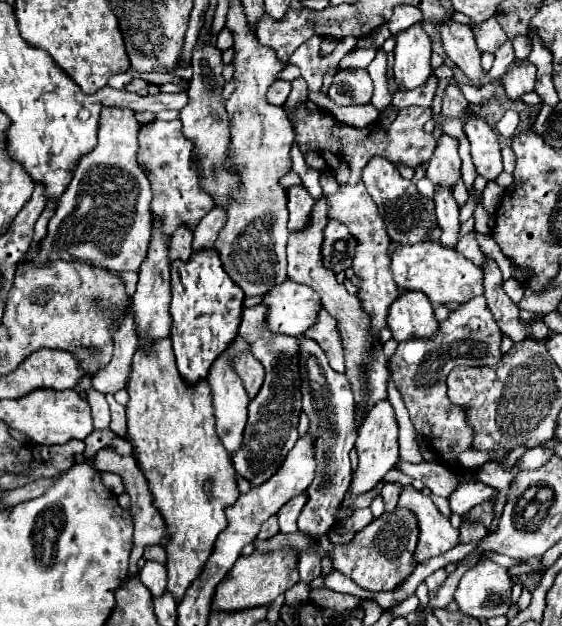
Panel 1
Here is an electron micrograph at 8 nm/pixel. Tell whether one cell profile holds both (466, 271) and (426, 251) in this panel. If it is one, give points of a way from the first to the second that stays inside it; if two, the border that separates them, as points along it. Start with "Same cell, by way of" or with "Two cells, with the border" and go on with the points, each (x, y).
Same cell, by way of (451, 266)

